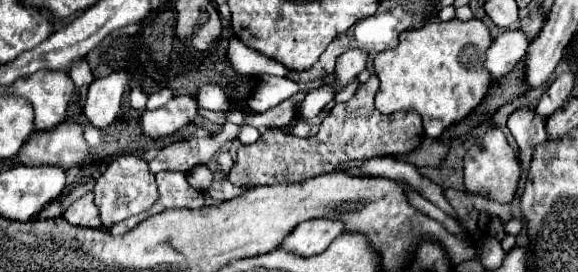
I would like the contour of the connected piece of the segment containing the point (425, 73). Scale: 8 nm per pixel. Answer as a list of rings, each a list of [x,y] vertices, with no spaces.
[[[453,18],[449,22],[429,22],[423,28],[405,30],[401,34],[399,46],[395,50],[381,52],[373,60],[373,72],[377,74],[377,78],[381,82],[381,86],[375,94],[375,108],[379,112],[415,110],[423,118],[425,134],[431,138],[437,138],[449,124],[465,118],[487,94],[491,76],[485,72],[483,60],[485,60],[485,50],[489,46],[491,46],[489,28],[477,18],[471,18],[467,22],[463,22],[459,18]]]

